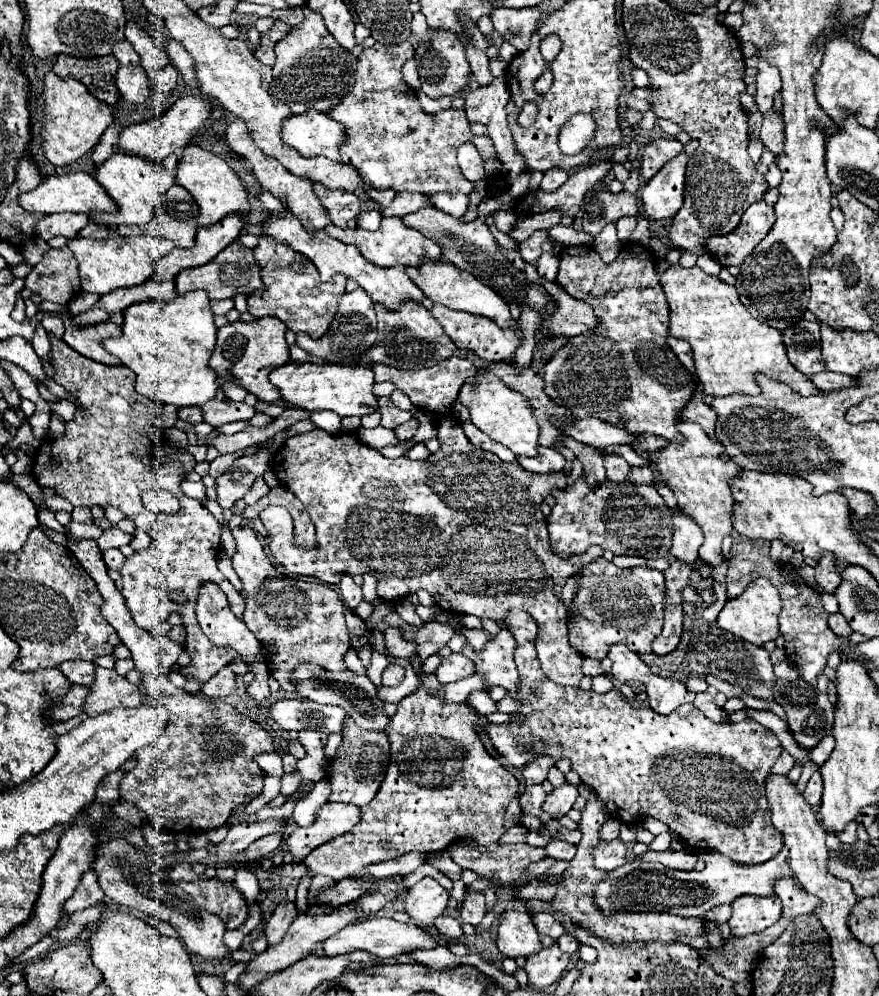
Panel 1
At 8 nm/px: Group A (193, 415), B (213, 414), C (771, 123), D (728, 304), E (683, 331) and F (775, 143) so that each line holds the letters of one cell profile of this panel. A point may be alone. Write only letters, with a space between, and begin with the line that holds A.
A
B
C F
D E

